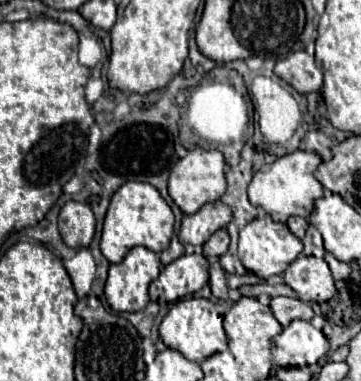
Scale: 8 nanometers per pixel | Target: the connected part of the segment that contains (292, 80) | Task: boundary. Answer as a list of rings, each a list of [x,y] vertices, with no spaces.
[[[306,50],[278,60],[274,66],[274,74],[288,82],[300,94],[316,92],[322,86],[322,70],[314,64],[314,56],[310,56]]]

